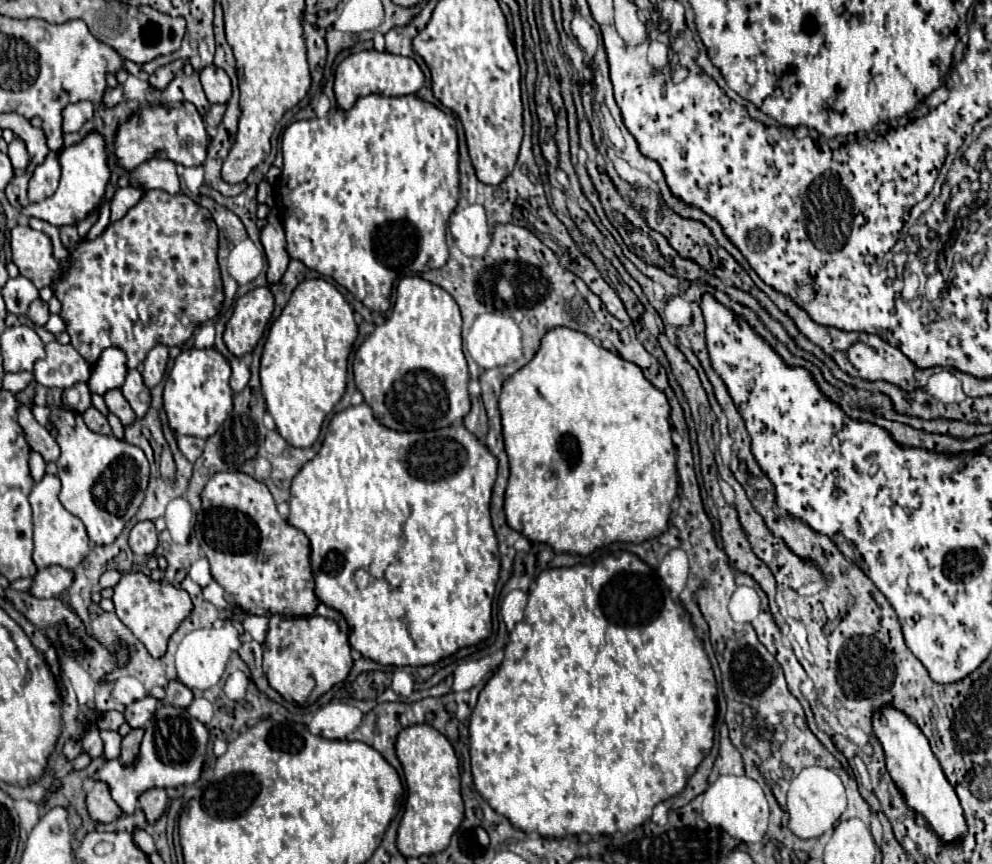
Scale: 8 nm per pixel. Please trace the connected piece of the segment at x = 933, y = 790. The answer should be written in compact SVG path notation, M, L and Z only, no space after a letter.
M883 708L877 716L873 716L873 732L885 750L887 772L893 778L895 786L901 790L913 814L917 818L923 818L943 844L955 846L959 840L963 840L967 836L967 822L961 802L955 788L947 782L939 760L933 756L929 742L917 728L917 724L913 724L903 712L897 712L895 708Z

